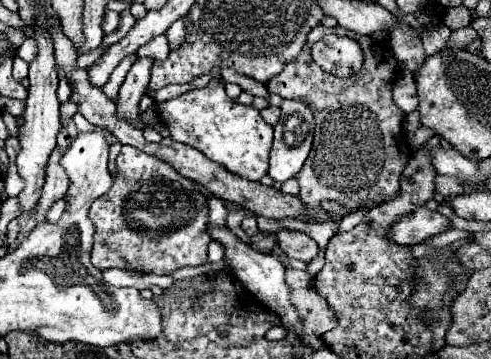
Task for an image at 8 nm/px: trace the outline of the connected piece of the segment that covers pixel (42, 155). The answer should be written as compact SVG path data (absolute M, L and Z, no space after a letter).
M31 33L31 37L35 37L37 45L39 45L39 53L35 57L35 61L29 67L29 97L27 97L27 105L25 111L21 115L21 127L19 127L19 143L21 143L21 151L17 153L17 171L25 183L23 191L17 195L19 199L19 207L21 213L33 213L39 195L41 195L41 187L45 183L45 171L47 171L47 161L51 151L55 149L55 141L57 141L57 133L61 129L61 117L59 117L59 99L57 99L57 71L55 71L55 61L53 61L53 51L51 51L51 43L47 43L47 39L43 39L43 35L35 35Z

